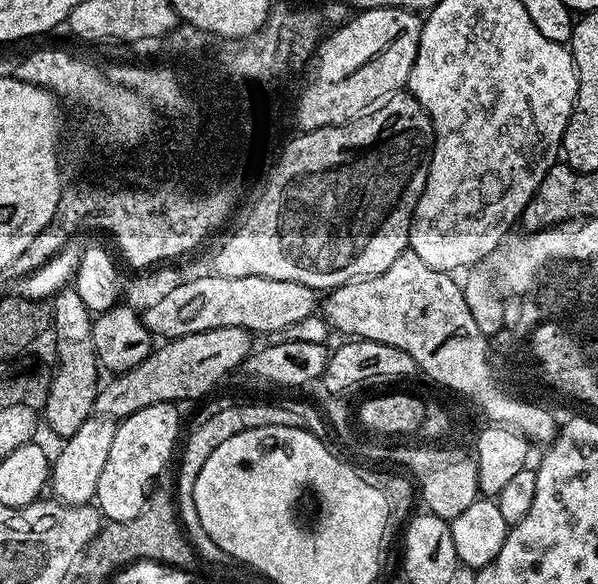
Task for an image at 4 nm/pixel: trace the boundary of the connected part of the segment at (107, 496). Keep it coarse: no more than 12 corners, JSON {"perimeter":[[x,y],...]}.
{"perimeter":[[176,404],[115,425],[94,497],[105,521],[148,503],[181,439]]}

